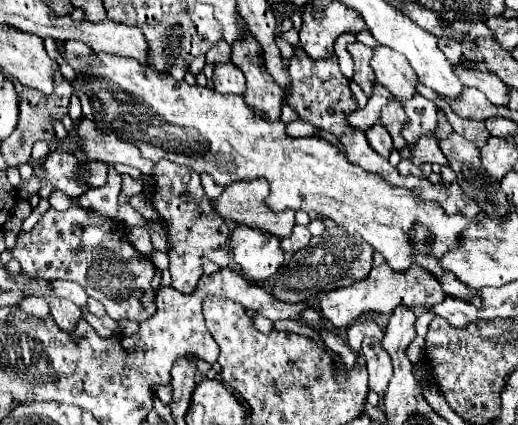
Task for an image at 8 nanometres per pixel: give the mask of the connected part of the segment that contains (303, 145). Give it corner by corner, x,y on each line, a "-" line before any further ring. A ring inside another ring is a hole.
106,57
106,75
76,75
72,87
76,89
76,95
82,103
82,115
94,121
96,129
102,131
104,135
116,135
124,141
134,143
140,149
142,157
154,163
158,163
160,159
168,159
172,163
190,167
196,173
208,173
214,179
214,183
224,187
228,187
234,181
250,181
256,177
264,177
270,183
268,207
274,213
294,209
294,211
306,211
306,213
330,217
332,221
336,221
336,225
344,227
350,233
358,233
366,243
370,243
376,251
380,251
386,263
394,271
404,271
410,265
420,265
438,277
438,281
444,285
444,291
448,295
466,299
476,307
480,307
480,299
472,295
472,291
466,285
456,281
452,273
444,271
438,265
438,257
458,247
458,237
462,229
470,225
470,221
462,215
446,215
438,203
418,201
410,191
394,187
384,177
364,171
360,165
350,163
346,155
340,153
326,139
316,135
290,137
286,133
286,125
280,119
276,121
264,119
264,115
252,111
252,107
248,107
240,95
220,95
208,87
188,85
186,81
178,83
176,87
176,81
172,77
160,75
160,71
152,71
152,67
140,65
136,63
136,59
-
414,221
424,223
432,231
430,255
412,253
408,231

